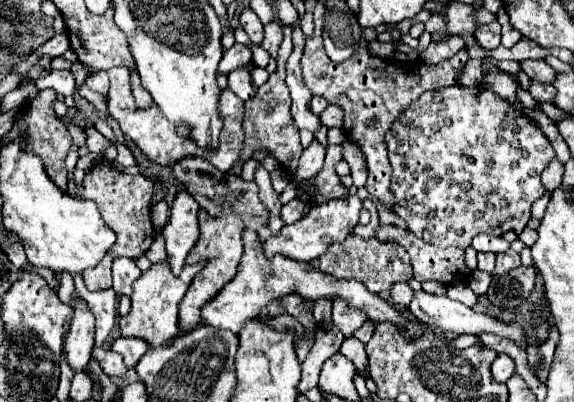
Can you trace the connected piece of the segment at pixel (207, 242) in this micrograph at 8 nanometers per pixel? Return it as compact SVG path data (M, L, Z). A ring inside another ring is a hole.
M199 210L199 230L201 230L201 236L197 240L197 244L193 246L193 250L189 252L187 256L187 264L195 264L199 260L207 260L205 268L193 278L183 302L179 304L179 324L185 326L185 330L191 330L195 328L201 318L199 318L199 310L205 302L209 302L217 292L219 288L223 288L237 272L237 266L239 266L239 260L243 256L243 240L241 240L241 234L245 230L245 224L241 220L239 214L235 212L227 212L223 216L215 216L211 218L207 214L207 210Z

